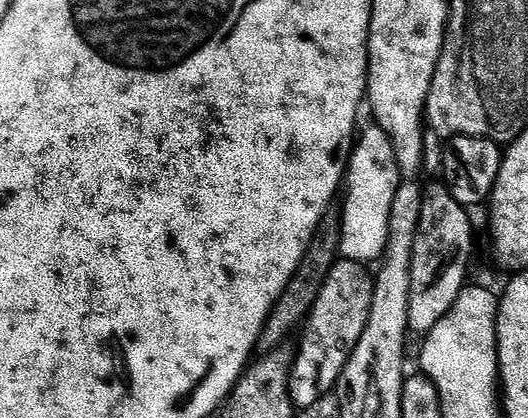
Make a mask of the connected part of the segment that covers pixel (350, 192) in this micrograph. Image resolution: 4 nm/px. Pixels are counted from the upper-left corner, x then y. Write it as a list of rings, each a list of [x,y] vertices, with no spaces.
[[[371,125],[364,132],[359,132],[355,140],[351,156],[346,168],[346,182],[342,187],[342,199],[344,195],[344,212],[339,212],[340,221],[340,250],[339,254],[346,259],[352,259],[355,263],[372,265],[384,254],[387,245],[388,226],[390,225],[391,206],[394,203],[396,190],[402,182],[402,172],[396,163],[396,154],[392,148],[390,137],[379,125]]]

